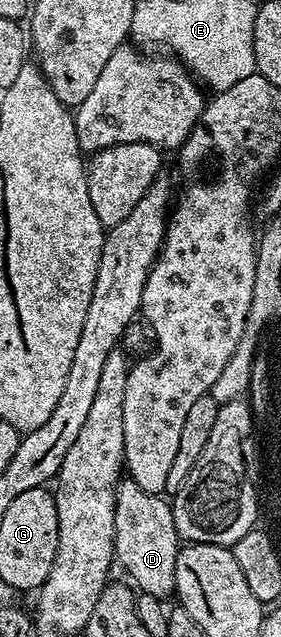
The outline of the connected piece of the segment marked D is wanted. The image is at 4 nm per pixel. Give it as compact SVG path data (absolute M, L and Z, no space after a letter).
M128 476L123 477L114 491L114 556L117 565L126 569L127 576L131 578L129 581L141 593L169 599L168 596L174 594L176 556L180 549L171 503L162 494L144 492L144 488Z

